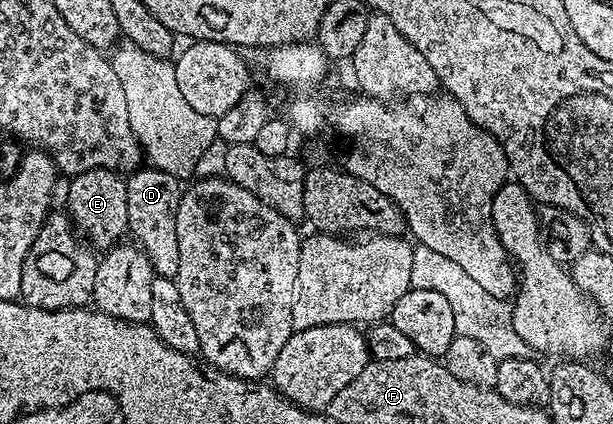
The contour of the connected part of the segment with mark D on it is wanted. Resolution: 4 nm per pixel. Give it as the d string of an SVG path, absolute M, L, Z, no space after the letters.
M143 166L127 179L128 233L140 246L158 277L176 277L179 268L179 244L175 231L175 210L180 198L180 181L154 166Z

